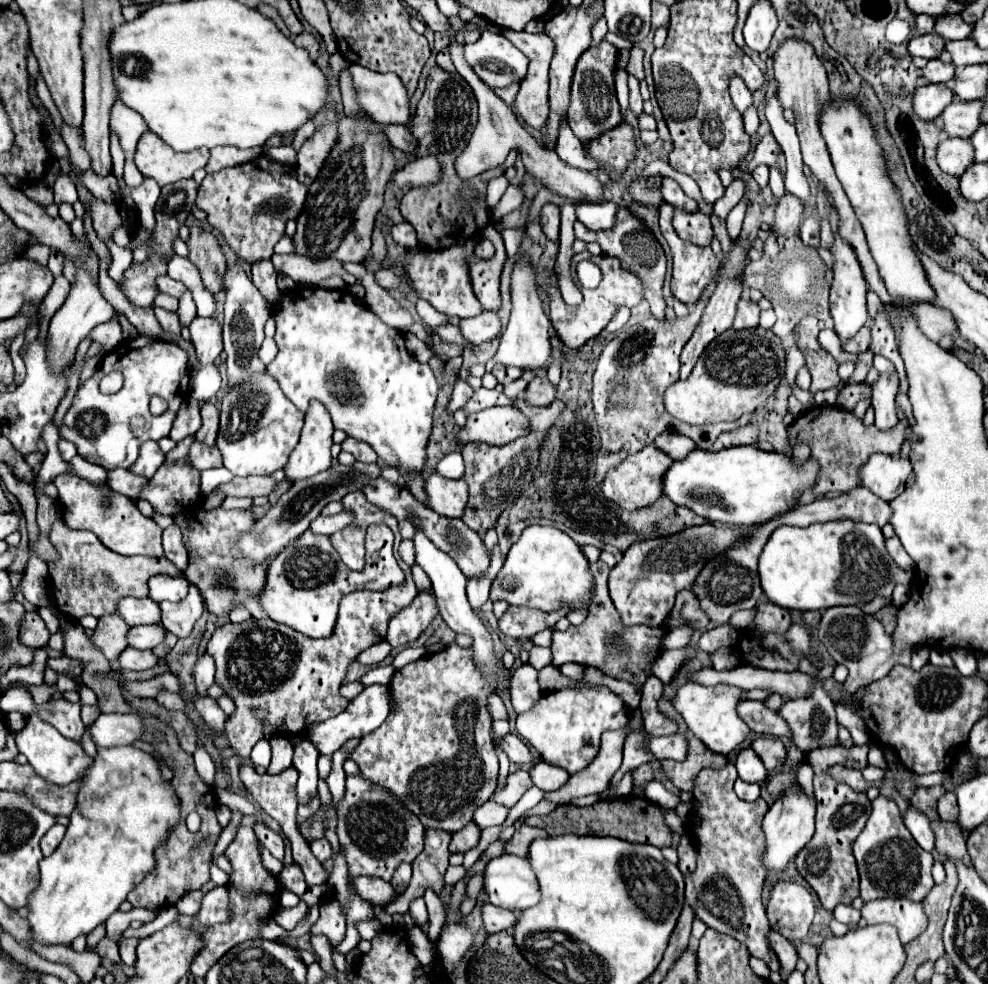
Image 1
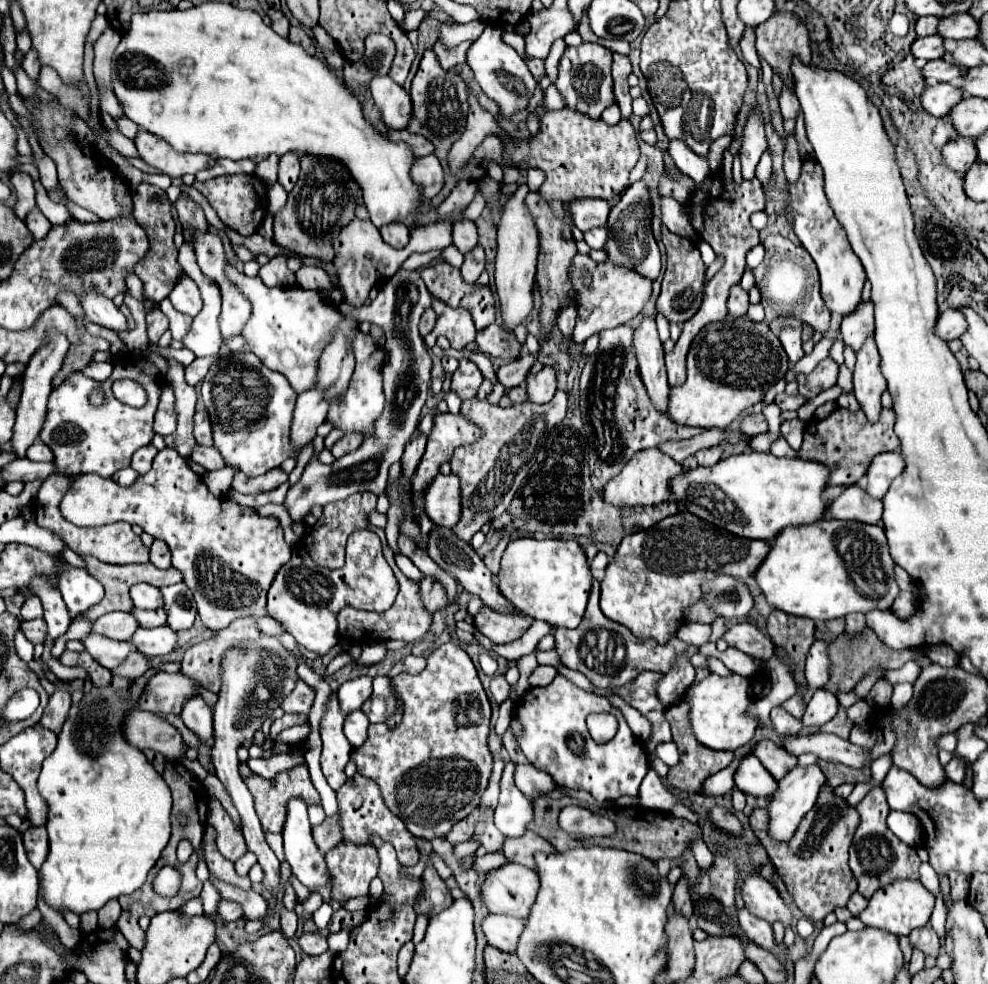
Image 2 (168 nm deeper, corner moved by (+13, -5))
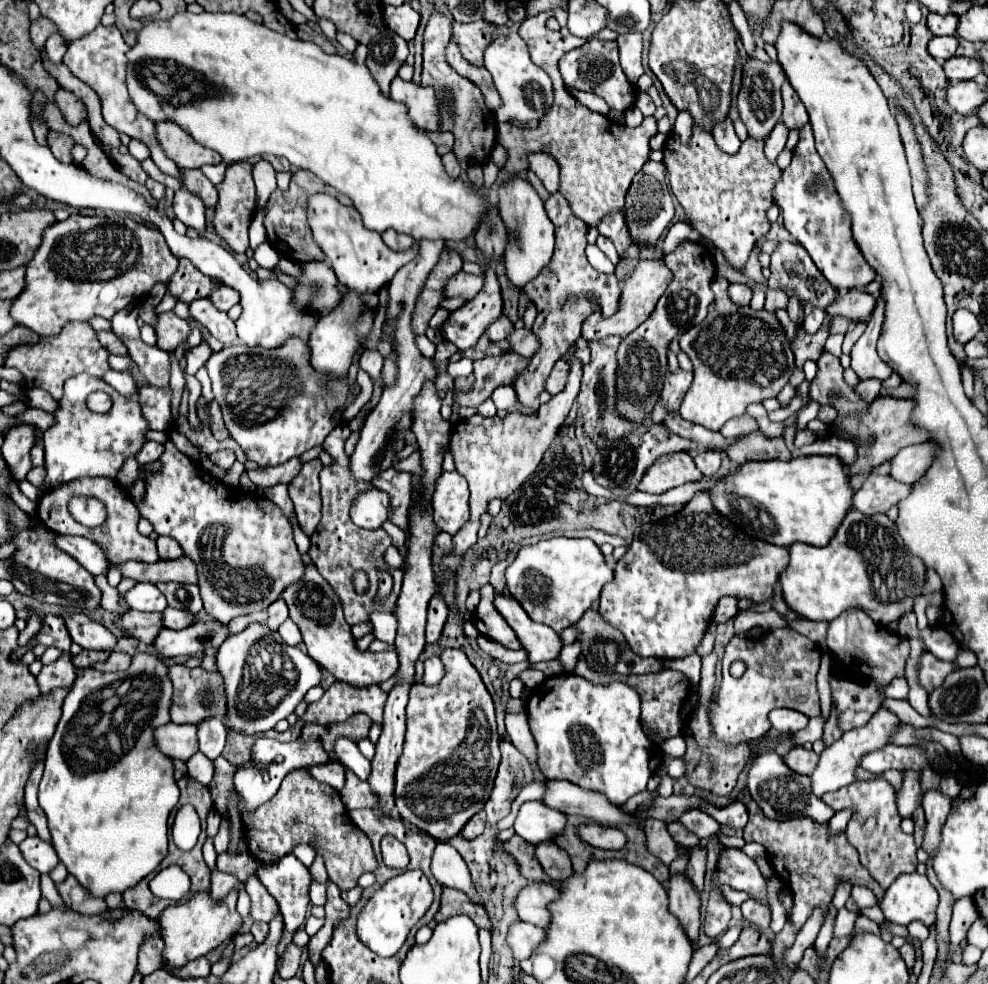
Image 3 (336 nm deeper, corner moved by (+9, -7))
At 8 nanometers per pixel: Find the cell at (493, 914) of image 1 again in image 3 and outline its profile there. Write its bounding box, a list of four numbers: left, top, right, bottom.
[507,921,545,963]

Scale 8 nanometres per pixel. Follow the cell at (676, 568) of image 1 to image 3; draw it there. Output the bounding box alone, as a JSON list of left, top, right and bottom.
[599,491,789,659]

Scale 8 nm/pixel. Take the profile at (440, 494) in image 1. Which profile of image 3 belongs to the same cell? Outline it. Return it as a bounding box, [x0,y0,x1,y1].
[433,471,469,535]

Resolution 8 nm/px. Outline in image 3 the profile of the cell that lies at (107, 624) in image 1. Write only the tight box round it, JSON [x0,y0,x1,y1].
[115,611,161,643]

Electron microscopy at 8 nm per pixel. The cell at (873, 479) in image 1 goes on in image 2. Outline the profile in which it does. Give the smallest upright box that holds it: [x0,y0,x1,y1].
[865,451,905,499]

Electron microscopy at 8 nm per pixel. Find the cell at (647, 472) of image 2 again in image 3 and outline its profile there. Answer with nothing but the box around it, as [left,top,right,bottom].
[639,453,703,495]

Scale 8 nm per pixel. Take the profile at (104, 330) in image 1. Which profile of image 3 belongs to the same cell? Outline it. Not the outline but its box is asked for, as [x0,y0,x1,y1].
[97,331,127,357]

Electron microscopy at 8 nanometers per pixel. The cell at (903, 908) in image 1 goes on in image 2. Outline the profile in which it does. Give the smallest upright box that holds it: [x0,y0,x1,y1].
[859,879,935,935]

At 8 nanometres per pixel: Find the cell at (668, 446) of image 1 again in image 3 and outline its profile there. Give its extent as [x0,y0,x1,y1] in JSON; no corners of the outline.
[727,431,791,465]

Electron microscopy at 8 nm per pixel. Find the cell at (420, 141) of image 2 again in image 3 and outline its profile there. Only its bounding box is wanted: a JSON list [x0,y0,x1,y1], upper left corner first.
[427,131,453,155]

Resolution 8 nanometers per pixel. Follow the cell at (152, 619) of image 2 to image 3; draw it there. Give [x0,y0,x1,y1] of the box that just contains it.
[163,607,195,629]

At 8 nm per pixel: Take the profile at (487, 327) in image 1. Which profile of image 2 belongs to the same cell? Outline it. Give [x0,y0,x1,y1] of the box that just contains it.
[475,323,523,359]

